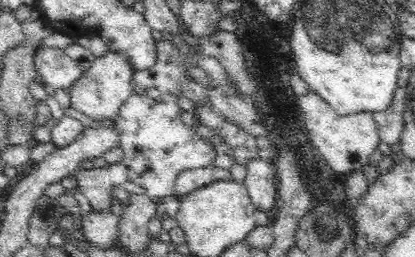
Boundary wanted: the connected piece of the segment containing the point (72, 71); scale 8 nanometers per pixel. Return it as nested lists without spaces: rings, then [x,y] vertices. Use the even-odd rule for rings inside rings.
[[[44,48],[34,56],[34,66],[41,73],[48,86],[55,90],[69,90],[72,85],[82,76],[83,71],[74,59],[66,55],[65,50]]]

